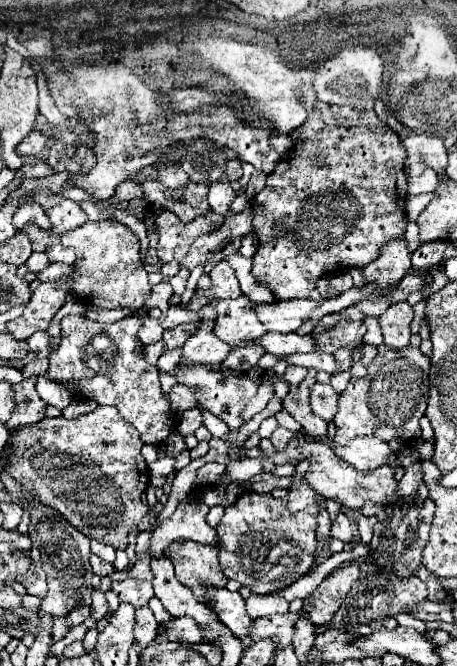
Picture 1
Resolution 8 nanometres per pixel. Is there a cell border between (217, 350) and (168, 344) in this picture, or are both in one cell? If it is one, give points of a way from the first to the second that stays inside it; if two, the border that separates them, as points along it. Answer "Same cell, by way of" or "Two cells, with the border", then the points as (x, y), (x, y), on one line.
Two cells, with the border (182, 348), (185, 345), (185, 342), (187, 342), (187, 340), (191, 336), (193, 336), (193, 334), (197, 333), (200, 323)

